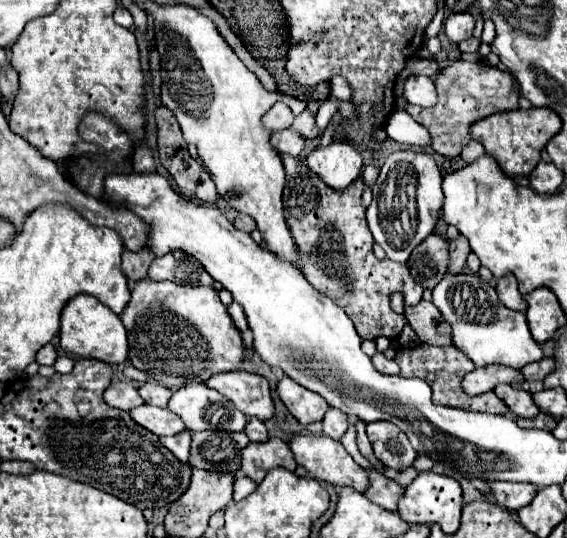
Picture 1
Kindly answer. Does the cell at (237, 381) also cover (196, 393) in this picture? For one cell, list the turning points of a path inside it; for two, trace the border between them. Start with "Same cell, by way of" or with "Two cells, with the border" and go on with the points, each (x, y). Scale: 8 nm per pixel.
Two cells, with the border (206, 384), (209, 388), (218, 390), (225, 398), (231, 400), (235, 404), (235, 408), (241, 410), (248, 419)

